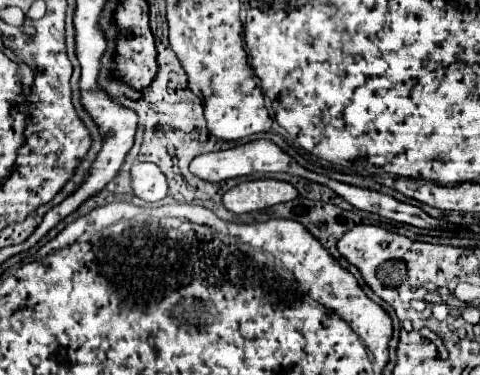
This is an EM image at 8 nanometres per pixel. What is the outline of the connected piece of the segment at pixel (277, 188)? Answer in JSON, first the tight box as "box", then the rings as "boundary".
{"box":[223,180,299,214],"boundary":[[[251,180],[241,182],[223,194],[223,204],[235,214],[245,214],[253,210],[271,208],[279,202],[289,202],[297,198],[299,192],[293,184],[281,180]]]}

